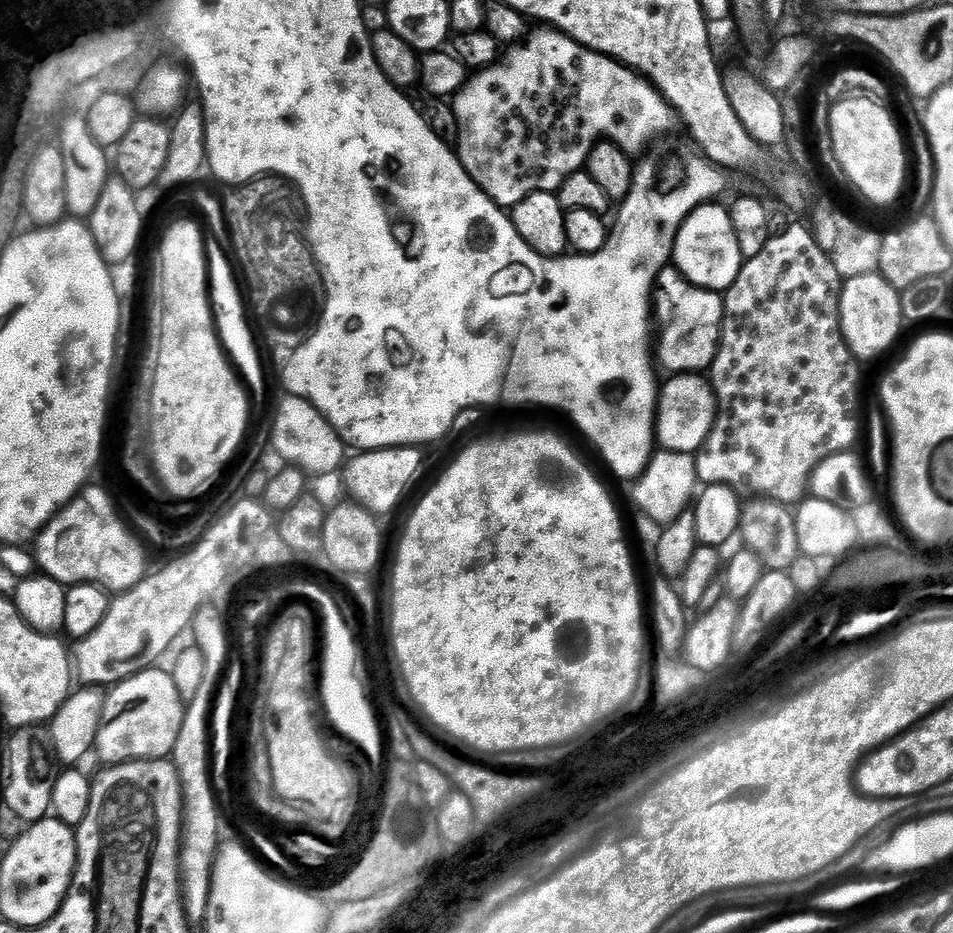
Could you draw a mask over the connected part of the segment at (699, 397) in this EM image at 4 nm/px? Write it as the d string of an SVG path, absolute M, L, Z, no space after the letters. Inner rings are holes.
M697 373L671 375L657 395L657 443L663 451L694 454L709 436L718 415L716 396L711 383Z

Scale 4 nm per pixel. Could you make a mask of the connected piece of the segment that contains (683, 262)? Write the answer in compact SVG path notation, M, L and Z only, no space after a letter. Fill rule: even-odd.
M709 202L695 208L686 219L676 235L676 245L672 251L675 268L691 284L708 288L711 292L725 293L738 278L745 258L738 250L738 238L734 238L732 214L720 202Z

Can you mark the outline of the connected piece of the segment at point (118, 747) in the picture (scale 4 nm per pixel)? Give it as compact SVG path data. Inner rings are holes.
M151 666L136 671L120 683L111 685L110 691L104 696L104 708L101 714L100 728L94 743L94 756L97 756L104 766L125 764L128 760L163 760L171 757L182 728L186 703L180 697L171 671Z

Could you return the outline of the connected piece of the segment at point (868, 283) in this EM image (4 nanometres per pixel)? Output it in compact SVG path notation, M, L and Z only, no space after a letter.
M876 272L850 277L843 281L840 290L840 325L848 348L857 361L872 360L892 348L900 336L900 327L906 321L900 305L900 292L886 278Z

